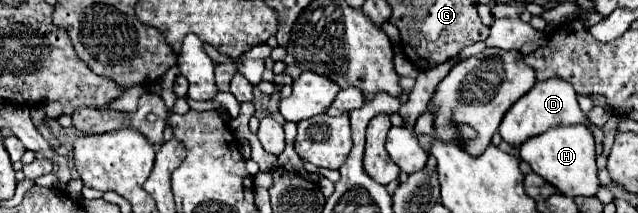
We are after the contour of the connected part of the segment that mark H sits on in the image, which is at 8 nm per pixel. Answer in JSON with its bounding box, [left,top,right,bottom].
[520,125,600,197]

